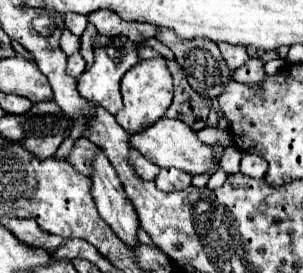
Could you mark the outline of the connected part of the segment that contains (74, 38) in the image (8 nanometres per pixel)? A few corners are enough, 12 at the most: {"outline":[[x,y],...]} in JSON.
{"outline":[[62,27],[60,49],[68,57],[80,51],[80,37]]}

